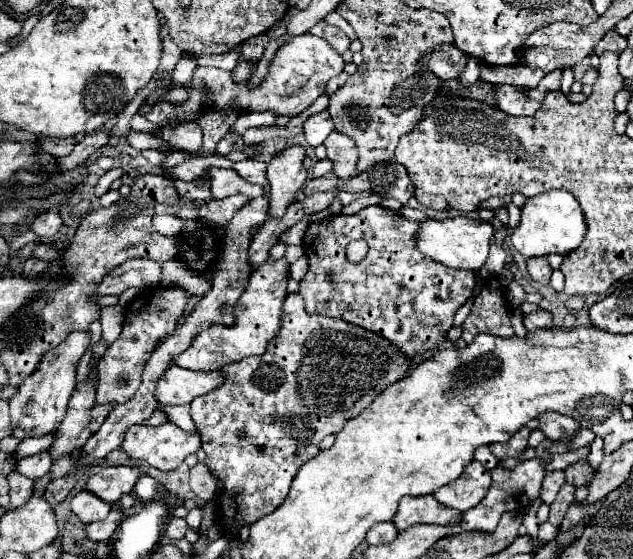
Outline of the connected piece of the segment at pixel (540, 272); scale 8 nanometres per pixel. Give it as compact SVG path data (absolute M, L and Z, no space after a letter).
M534 257L534 259L528 259L528 271L530 271L530 277L542 285L550 283L550 275L552 275L552 267L548 263L546 257Z

